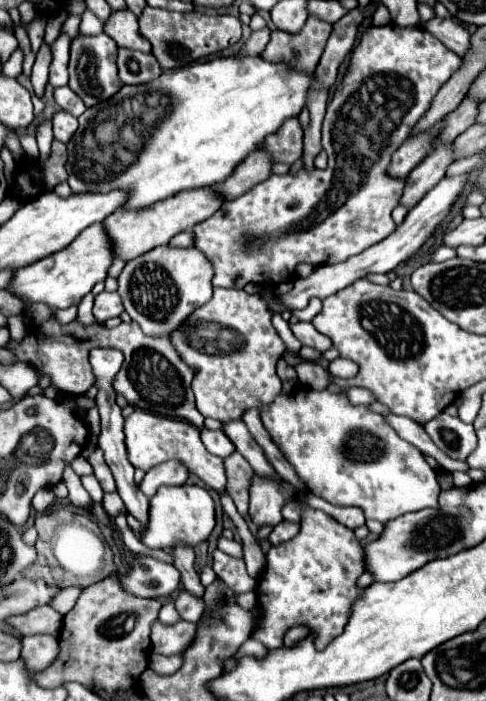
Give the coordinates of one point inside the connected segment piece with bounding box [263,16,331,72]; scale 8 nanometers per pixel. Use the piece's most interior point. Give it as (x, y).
(304, 49)

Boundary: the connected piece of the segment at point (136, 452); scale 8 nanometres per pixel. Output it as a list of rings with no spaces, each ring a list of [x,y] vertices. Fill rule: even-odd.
[[[135,410],[125,420],[125,442],[127,442],[129,462],[135,468],[143,468],[147,472],[149,468],[153,468],[157,464],[163,464],[167,460],[179,460],[187,466],[187,470],[191,474],[199,476],[213,490],[217,490],[217,492],[225,490],[227,478],[225,478],[223,460],[205,450],[205,446],[199,438],[199,430],[185,420],[173,420],[173,418],[157,416],[157,414],[151,414],[147,410]]]

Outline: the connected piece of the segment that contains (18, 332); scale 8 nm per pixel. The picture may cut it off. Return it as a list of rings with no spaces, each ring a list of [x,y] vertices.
[[[11,316],[7,318],[7,328],[13,340],[21,340],[27,334],[27,318],[25,316]]]

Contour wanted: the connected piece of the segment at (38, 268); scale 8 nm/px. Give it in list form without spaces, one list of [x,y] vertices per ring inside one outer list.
[[[103,222],[91,224],[67,248],[55,252],[55,256],[47,256],[47,260],[39,260],[39,264],[29,264],[27,268],[15,270],[11,290],[25,296],[29,302],[43,302],[53,310],[77,306],[79,300],[89,294],[97,282],[107,278],[107,270],[113,264],[113,258],[113,244],[105,232]]]

